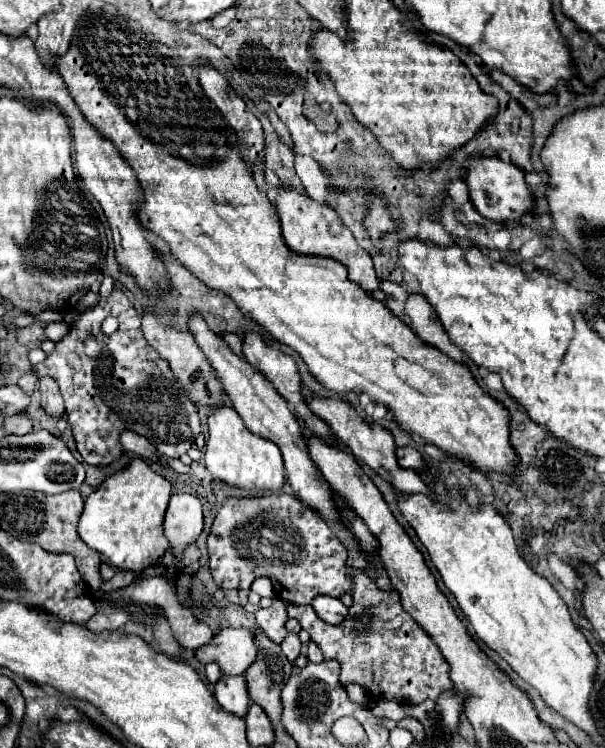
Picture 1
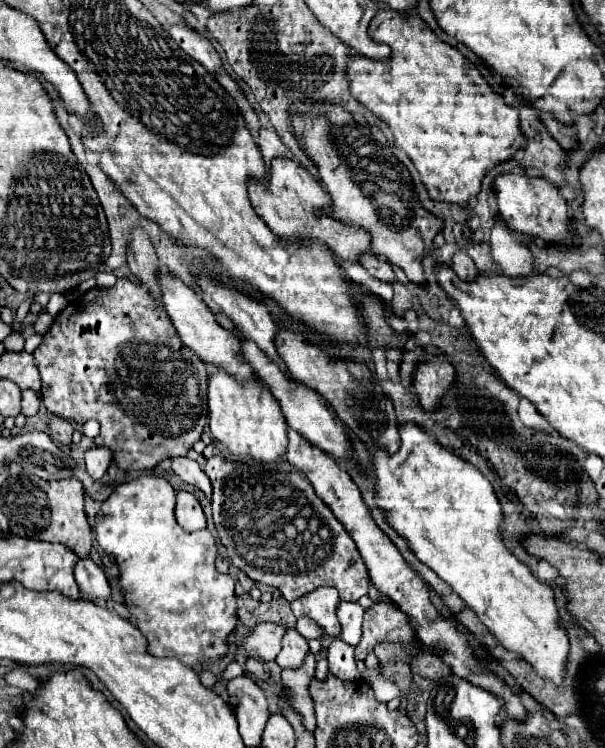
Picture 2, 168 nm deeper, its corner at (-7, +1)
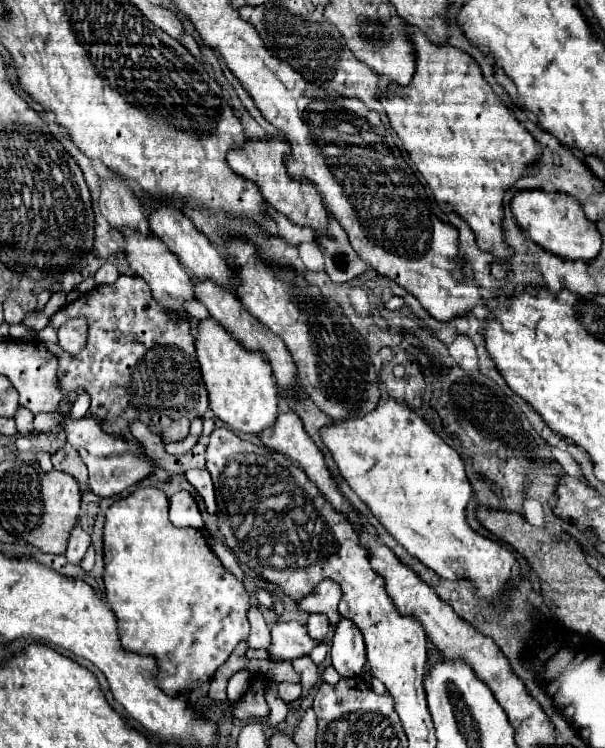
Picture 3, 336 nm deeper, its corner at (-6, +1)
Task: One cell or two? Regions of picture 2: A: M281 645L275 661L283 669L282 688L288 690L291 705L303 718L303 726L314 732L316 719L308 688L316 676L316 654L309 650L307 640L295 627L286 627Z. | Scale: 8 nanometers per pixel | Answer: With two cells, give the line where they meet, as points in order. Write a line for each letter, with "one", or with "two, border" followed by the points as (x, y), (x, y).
A: two, border (309, 650), (300, 665), (282, 668)

